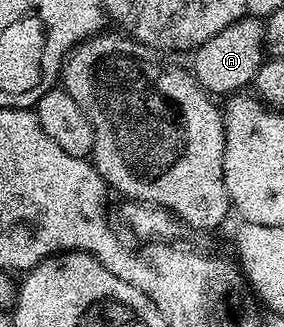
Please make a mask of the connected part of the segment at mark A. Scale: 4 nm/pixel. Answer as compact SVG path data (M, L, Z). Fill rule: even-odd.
M256 16L239 18L234 24L222 28L218 36L210 36L206 44L196 47L191 58L190 69L196 75L200 87L208 91L209 95L231 96L243 91L255 83L258 68L266 60L264 22Z

